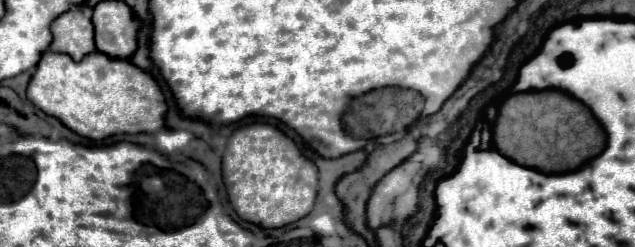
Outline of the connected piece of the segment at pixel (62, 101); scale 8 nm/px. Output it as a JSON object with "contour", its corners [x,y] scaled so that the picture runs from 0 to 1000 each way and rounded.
{"contour":[[[69,211],[60,283],[50,308],[50,332],[44,340],[44,397],[72,462],[88,470],[94,494],[101,494],[110,526],[120,543],[142,559],[142,567],[164,567],[180,543],[246,543],[261,526],[261,453],[265,421],[261,397],[246,332],[246,316],[236,291],[227,291],[214,259],[195,235],[170,235],[170,219],[139,219],[132,243],[117,251],[104,219],[88,211]]]}

